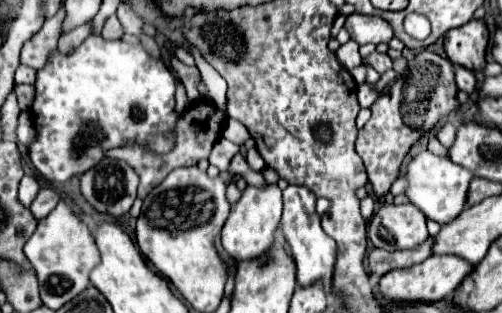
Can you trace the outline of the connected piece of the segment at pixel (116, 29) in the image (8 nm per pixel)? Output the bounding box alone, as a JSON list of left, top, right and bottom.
[102,16,124,40]

